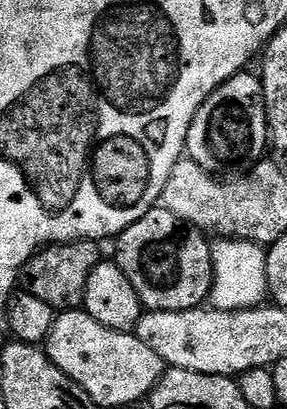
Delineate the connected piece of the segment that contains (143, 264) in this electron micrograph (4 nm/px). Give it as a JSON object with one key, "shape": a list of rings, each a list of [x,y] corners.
{"shape":[[[156,206],[135,225],[116,236],[115,262],[123,269],[145,311],[194,311],[213,289],[213,249],[206,232],[185,223],[175,213]]]}

